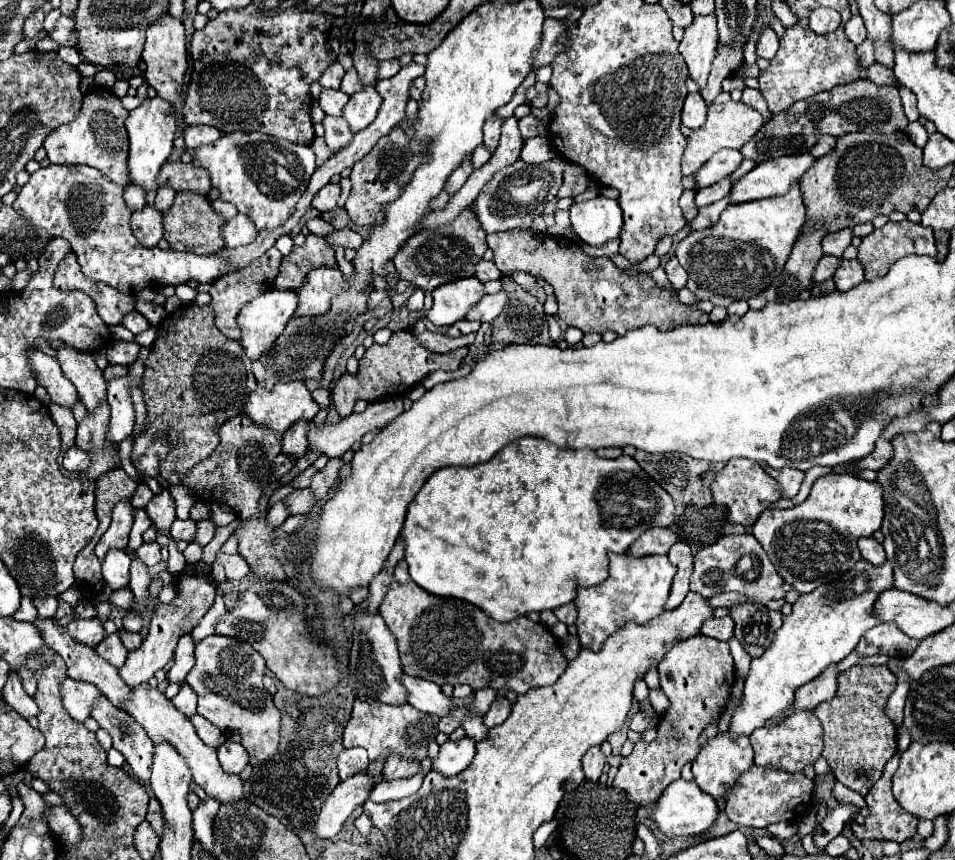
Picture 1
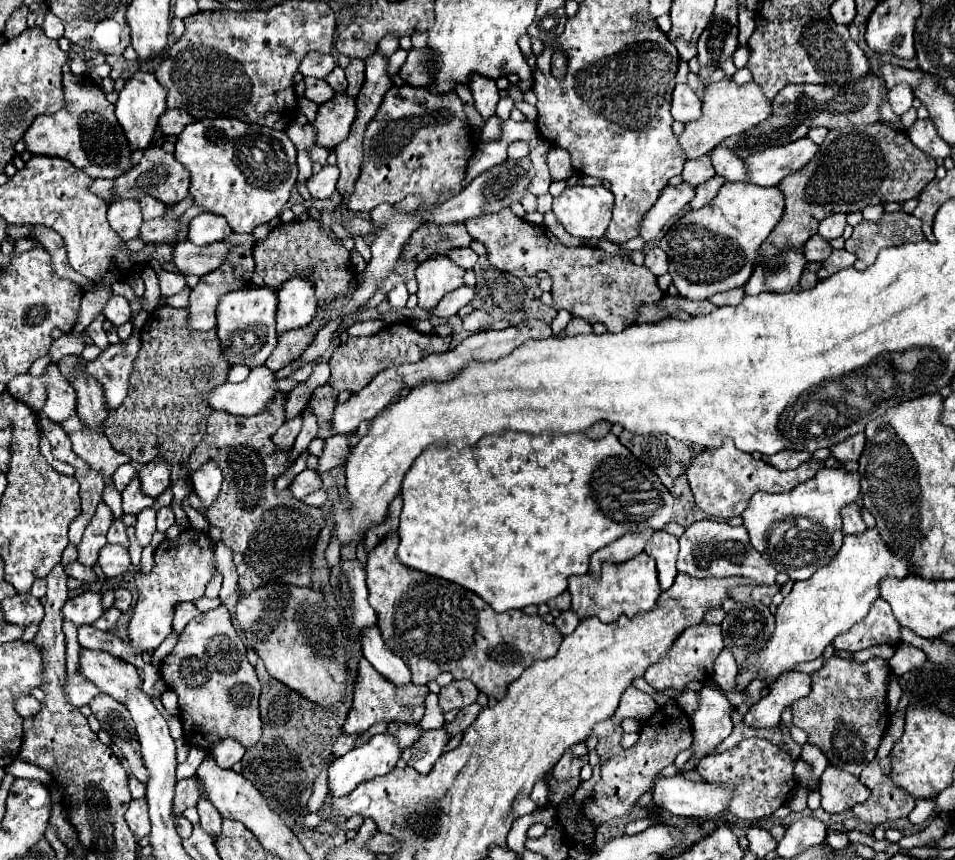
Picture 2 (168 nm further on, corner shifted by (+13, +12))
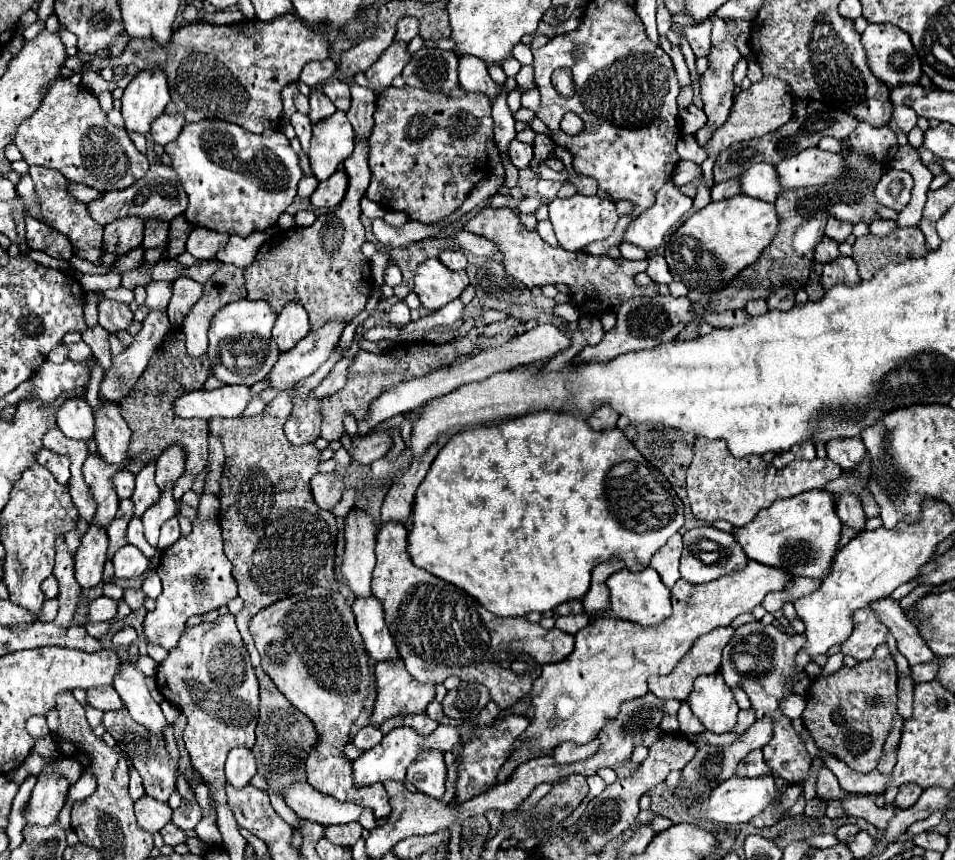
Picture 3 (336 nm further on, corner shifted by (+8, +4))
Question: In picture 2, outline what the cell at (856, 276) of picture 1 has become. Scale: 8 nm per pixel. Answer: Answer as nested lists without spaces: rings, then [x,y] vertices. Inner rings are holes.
[[[845,249],[833,251],[833,253],[829,255],[829,259],[823,263],[823,267],[819,269],[817,277],[819,277],[819,279],[827,279],[827,277],[831,277],[833,273],[837,273],[837,271],[841,271],[841,269],[845,269],[845,267],[851,267],[853,263],[855,263],[855,255],[853,255],[853,253],[849,253],[849,251],[845,251]]]

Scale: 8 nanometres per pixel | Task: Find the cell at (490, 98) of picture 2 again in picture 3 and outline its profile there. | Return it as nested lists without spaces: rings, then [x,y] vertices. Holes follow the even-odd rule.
[[[458,57],[458,83],[466,91],[482,91],[490,99],[498,95],[498,85],[490,79],[486,63],[482,63],[478,57]]]

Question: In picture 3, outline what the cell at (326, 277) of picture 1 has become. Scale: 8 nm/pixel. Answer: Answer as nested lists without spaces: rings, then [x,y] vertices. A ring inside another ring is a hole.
[[[286,305],[286,309],[282,309],[282,313],[276,317],[276,323],[272,327],[272,337],[278,343],[278,351],[290,351],[300,339],[304,339],[308,335],[310,323],[306,317],[306,311],[302,309],[302,305]]]

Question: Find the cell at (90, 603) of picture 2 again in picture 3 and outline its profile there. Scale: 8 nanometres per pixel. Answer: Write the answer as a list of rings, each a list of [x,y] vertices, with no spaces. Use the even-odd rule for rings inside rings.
[[[106,595],[94,599],[88,607],[88,613],[90,613],[90,621],[110,621],[116,617],[118,613],[118,603]]]

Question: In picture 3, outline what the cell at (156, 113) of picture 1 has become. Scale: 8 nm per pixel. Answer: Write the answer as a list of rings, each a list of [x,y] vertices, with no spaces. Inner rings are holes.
[[[162,69],[140,71],[124,89],[122,117],[126,129],[148,135],[150,123],[164,113],[170,101],[166,73]]]

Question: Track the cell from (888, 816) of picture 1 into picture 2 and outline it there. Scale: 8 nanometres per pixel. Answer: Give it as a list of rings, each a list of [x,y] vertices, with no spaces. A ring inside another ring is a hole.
[[[877,757],[859,775],[859,781],[871,789],[871,797],[865,803],[851,807],[851,813],[865,823],[881,825],[887,821],[897,821],[901,817],[907,817],[915,807],[915,799],[897,789],[893,781],[885,777]]]

